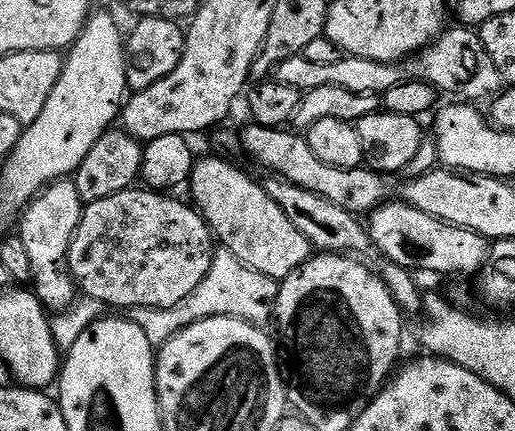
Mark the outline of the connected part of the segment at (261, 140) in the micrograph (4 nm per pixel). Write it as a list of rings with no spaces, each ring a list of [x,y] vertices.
[[[249,124],[245,135],[239,138],[239,142],[245,145],[245,150],[265,170],[270,170],[273,176],[280,181],[305,188],[307,192],[313,192],[323,200],[331,200],[339,208],[343,208],[348,214],[354,216],[368,215],[369,211],[383,203],[396,199],[397,186],[392,177],[387,174],[379,174],[364,165],[355,168],[331,168],[331,164],[323,164],[315,152],[311,152],[308,137],[294,132],[289,128],[267,128]]]

